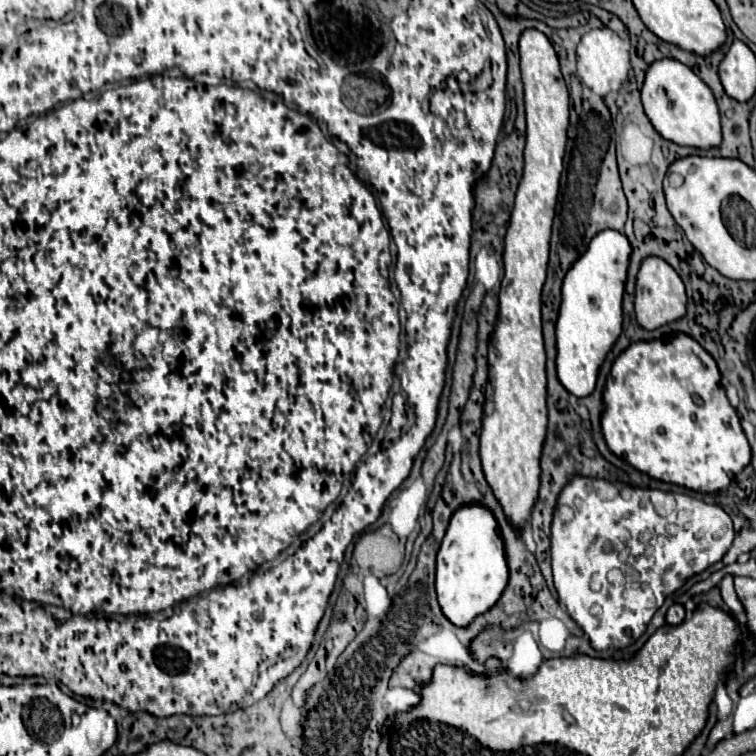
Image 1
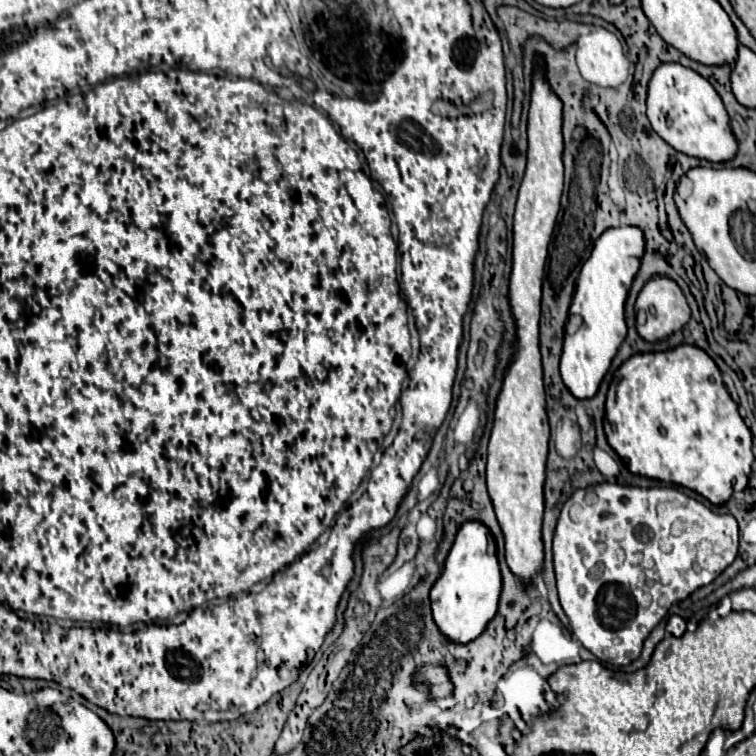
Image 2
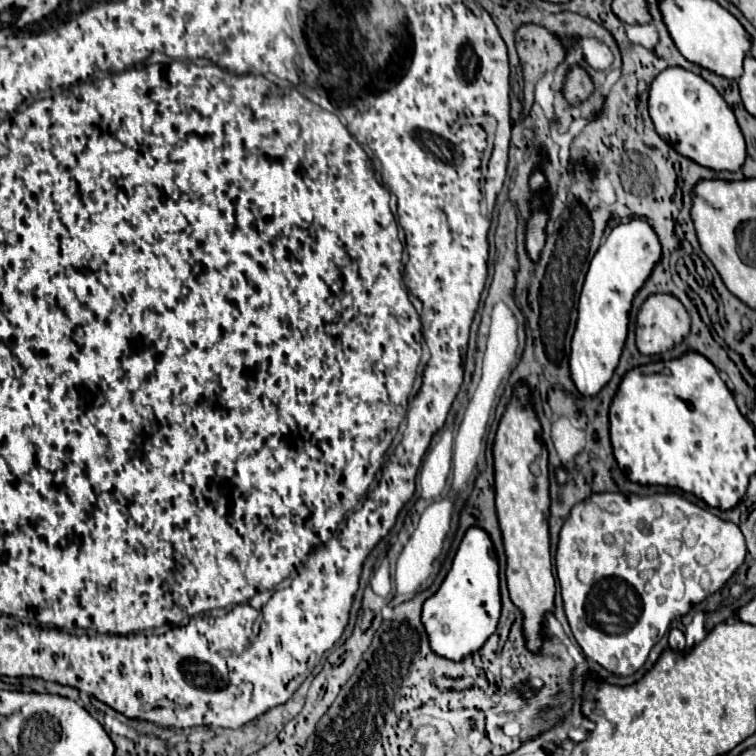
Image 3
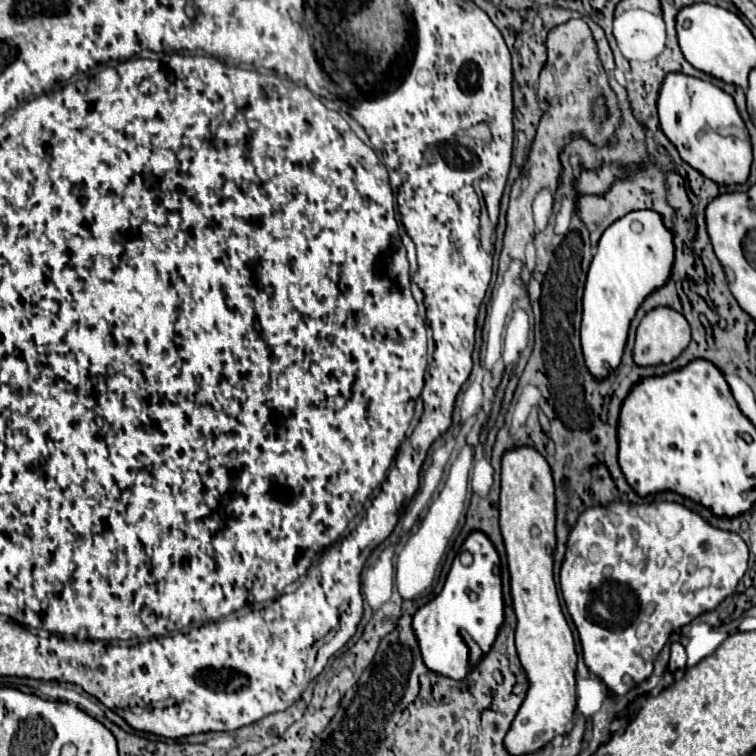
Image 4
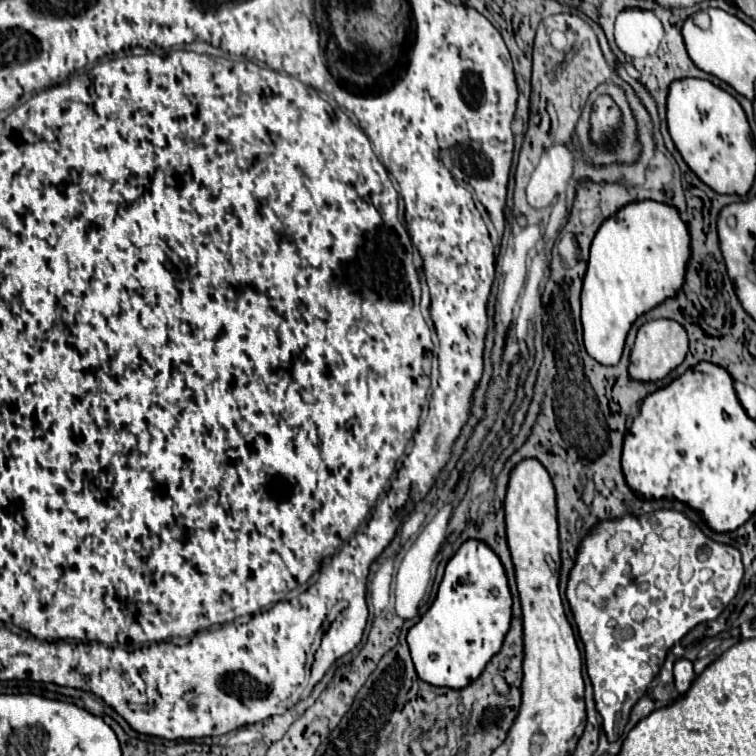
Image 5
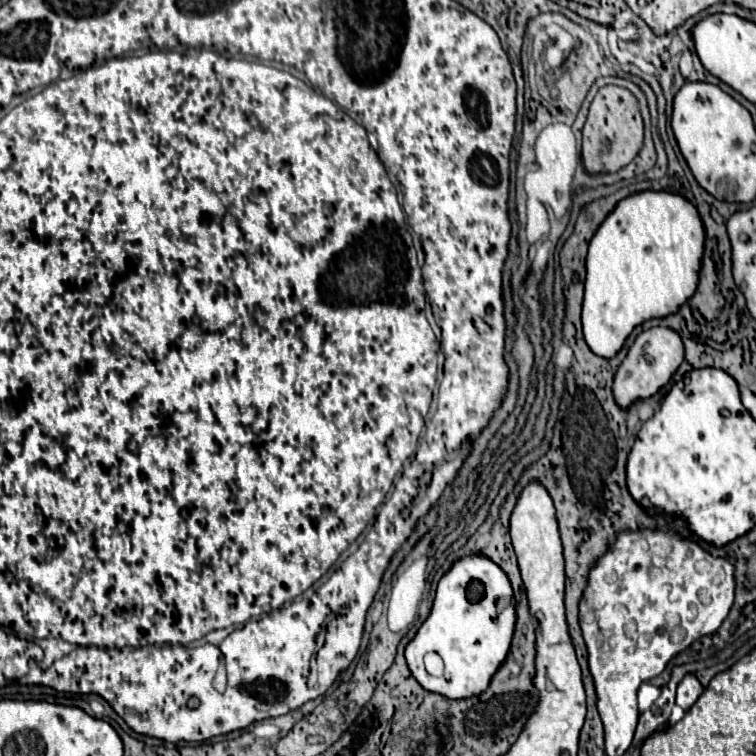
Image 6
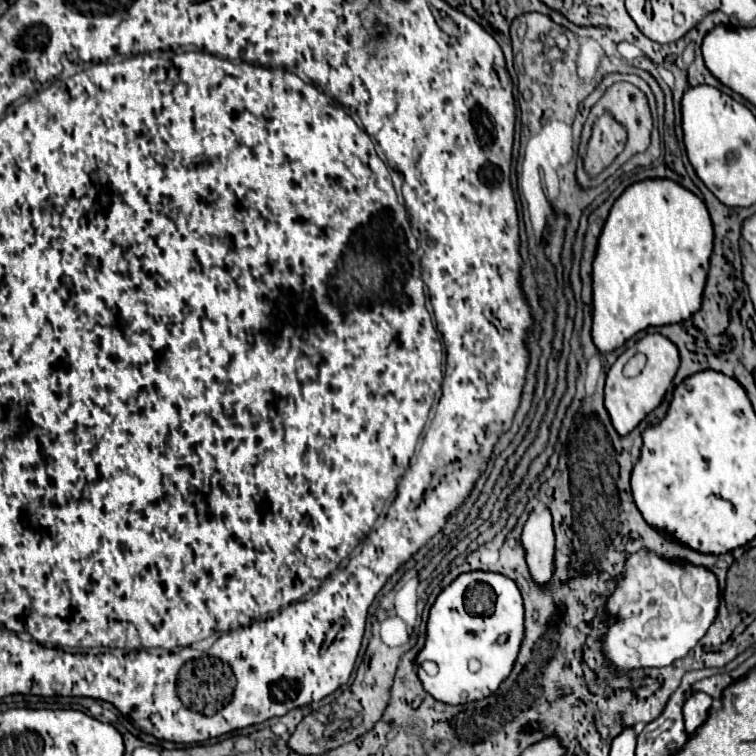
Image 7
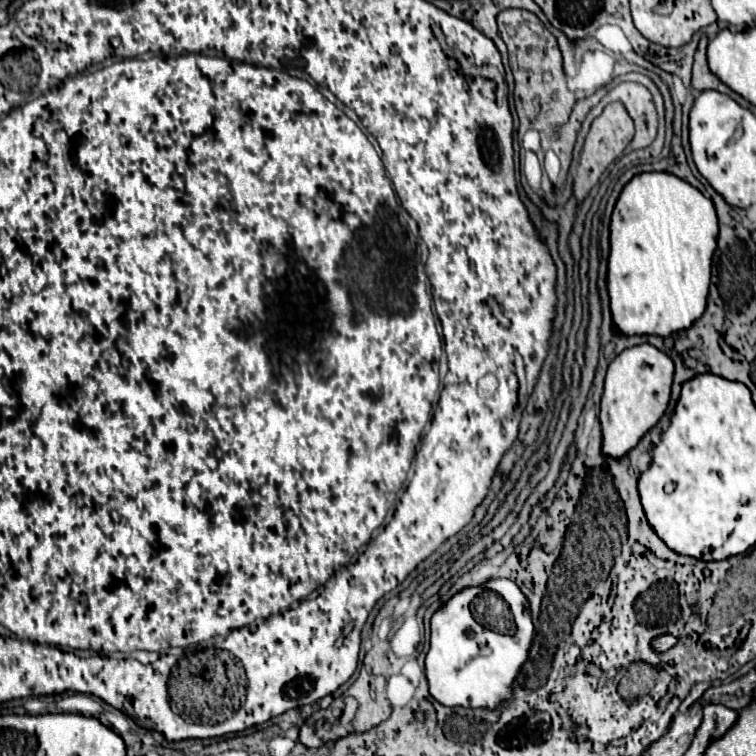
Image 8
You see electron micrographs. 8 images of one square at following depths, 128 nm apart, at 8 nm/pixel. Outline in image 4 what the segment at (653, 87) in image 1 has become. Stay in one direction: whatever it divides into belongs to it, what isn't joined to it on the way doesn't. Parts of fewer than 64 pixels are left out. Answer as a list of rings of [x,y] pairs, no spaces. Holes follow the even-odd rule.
[[[680,72],[668,74],[660,88],[660,96],[658,96],[658,116],[660,116],[662,132],[676,146],[676,150],[680,152],[680,158],[688,162],[694,170],[698,170],[702,176],[706,176],[708,180],[720,186],[744,184],[748,180],[750,164],[752,164],[752,146],[746,136],[748,130],[732,96],[728,96],[724,90],[694,76],[686,76]]]

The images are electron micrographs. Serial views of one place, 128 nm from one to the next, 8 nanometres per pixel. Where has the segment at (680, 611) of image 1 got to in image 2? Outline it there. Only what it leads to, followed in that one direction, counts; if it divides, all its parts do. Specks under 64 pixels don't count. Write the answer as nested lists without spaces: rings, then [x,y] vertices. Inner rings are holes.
[[[670,616],[668,624],[666,624],[666,632],[670,632],[676,638],[680,638],[686,632],[686,622],[680,616]]]

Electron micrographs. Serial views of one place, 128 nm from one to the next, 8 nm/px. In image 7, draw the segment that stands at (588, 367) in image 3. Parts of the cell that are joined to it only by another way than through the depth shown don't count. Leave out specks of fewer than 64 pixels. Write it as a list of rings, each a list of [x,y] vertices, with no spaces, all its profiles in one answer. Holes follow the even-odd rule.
[[[646,178],[628,186],[614,202],[602,230],[594,258],[594,324],[592,336],[600,352],[620,348],[636,332],[648,326],[678,324],[694,316],[702,306],[702,292],[712,254],[712,220],[706,204],[690,190],[668,178]]]

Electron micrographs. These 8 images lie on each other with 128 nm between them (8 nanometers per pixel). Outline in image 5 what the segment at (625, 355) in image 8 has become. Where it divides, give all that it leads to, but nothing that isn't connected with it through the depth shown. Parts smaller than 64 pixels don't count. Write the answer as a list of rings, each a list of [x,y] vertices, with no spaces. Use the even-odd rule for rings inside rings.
[[[674,320],[646,322],[636,334],[636,344],[630,352],[628,374],[636,382],[658,382],[684,362],[686,352],[688,352],[688,336],[678,322]]]

